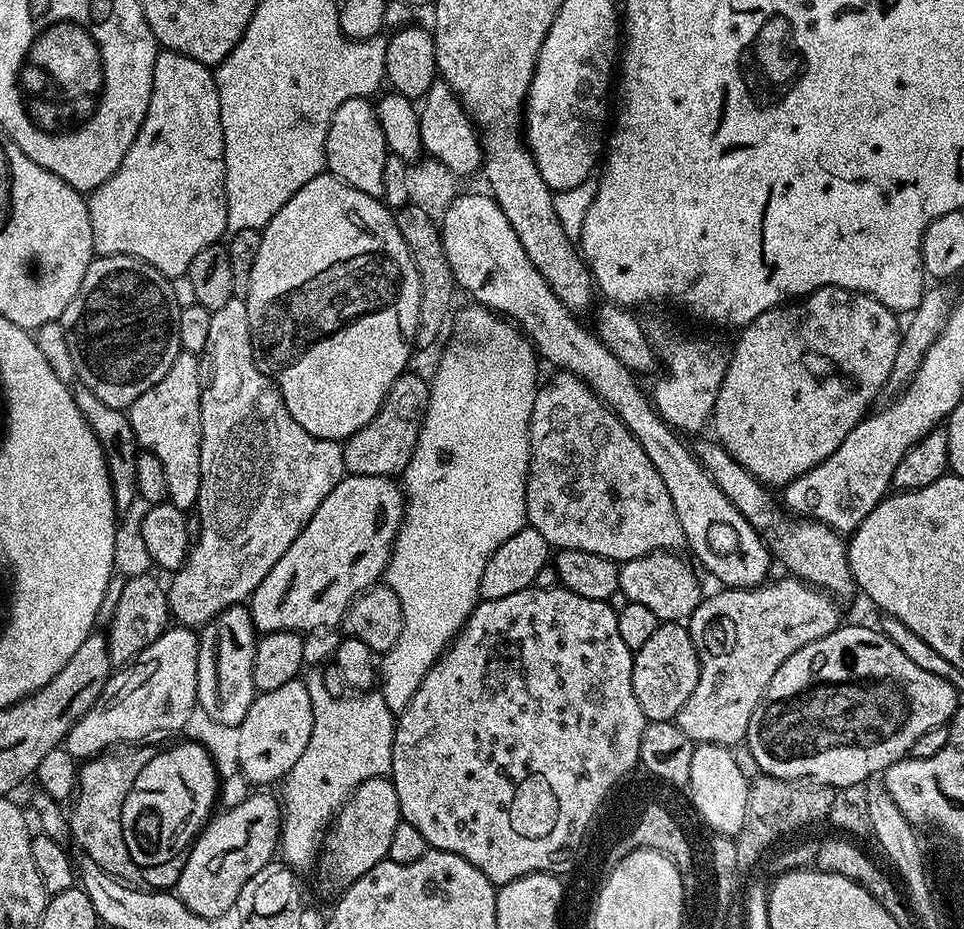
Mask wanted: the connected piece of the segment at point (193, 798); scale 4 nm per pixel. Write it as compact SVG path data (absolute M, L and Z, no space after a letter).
M183 743L174 745L169 752L160 750L150 759L122 806L122 834L131 858L141 869L172 863L213 815L212 803L218 800L216 767L202 745Z

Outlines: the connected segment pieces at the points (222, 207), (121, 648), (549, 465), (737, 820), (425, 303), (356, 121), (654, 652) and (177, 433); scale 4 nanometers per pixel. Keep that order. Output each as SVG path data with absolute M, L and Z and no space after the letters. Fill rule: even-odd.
M164 50L157 55L146 118L118 170L90 193L87 202L92 247L99 255L132 256L169 278L185 275L200 251L225 239L228 203L224 185L224 135L216 78L209 65L181 52Z
M128 576L118 598L118 607L114 609L112 623L107 625L106 635L110 662L113 669L119 670L132 663L137 656L150 646L170 626L168 610L168 589L159 584L152 576Z
M563 370L557 371L536 390L534 410L530 414L528 445L528 481L526 482L527 527L538 530L546 538L549 549L586 550L607 560L625 562L661 550L685 547L682 522L670 502L670 490L662 482L662 474L654 470L654 462L646 458L646 450L638 446L611 408L597 396L585 380Z
M696 744L690 758L690 778L687 791L692 791L696 812L721 837L736 837L742 830L747 812L750 780L738 770L733 753L723 744Z
M409 203L395 209L394 215L398 234L402 234L402 242L406 242L406 246L410 250L414 270L418 270L418 278L420 279L420 309L418 310L415 347L417 349L428 348L443 332L445 335L446 325L449 323L450 313L453 311L452 299L458 296L458 285L450 270L446 250L442 246L438 220L426 214L420 207ZM444 323L446 323L445 328Z
M359 96L350 98L350 102L342 102L338 110L334 110L334 118L330 122L330 130L326 134L327 171L342 182L354 186L354 190L362 190L362 194L382 197L382 169L386 167L386 158L390 155L388 143L382 134L382 126L378 126L376 109L371 99Z
M660 623L632 658L632 689L638 706L642 706L645 721L675 721L682 706L686 706L686 698L698 686L699 673L698 654L687 627L683 623Z
M180 351L170 370L162 374L162 382L154 382L146 394L142 394L126 409L128 421L134 430L137 445L143 451L154 454L162 462L166 473L167 503L185 514L196 507L200 485L200 451L202 450L202 360L195 352Z

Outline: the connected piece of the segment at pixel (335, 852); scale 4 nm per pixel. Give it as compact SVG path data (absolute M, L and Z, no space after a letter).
M375 776L362 782L351 798L341 806L322 841L322 855L318 860L320 876L326 883L350 885L362 874L388 859L394 830L401 824L398 794L388 776Z

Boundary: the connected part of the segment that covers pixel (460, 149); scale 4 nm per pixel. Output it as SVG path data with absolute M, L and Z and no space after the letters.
M443 82L433 84L428 93L422 97L419 105L420 137L424 152L431 159L446 166L456 178L468 176L471 172L479 173L482 168L482 149L477 129L468 118L464 106L450 86Z

